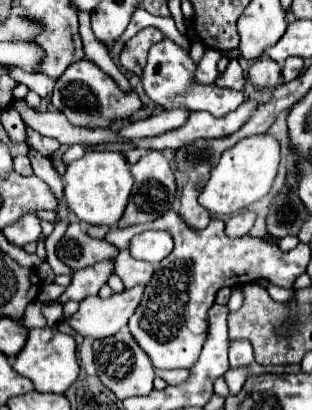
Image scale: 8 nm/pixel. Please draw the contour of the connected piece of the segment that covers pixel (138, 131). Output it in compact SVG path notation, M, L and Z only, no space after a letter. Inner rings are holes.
M162 109L160 113L154 113L152 117L144 119L144 121L136 121L136 123L126 123L124 127L120 127L116 131L118 137L134 141L134 139L142 139L142 137L152 137L152 135L160 135L172 129L180 129L188 117L190 117L190 109Z

